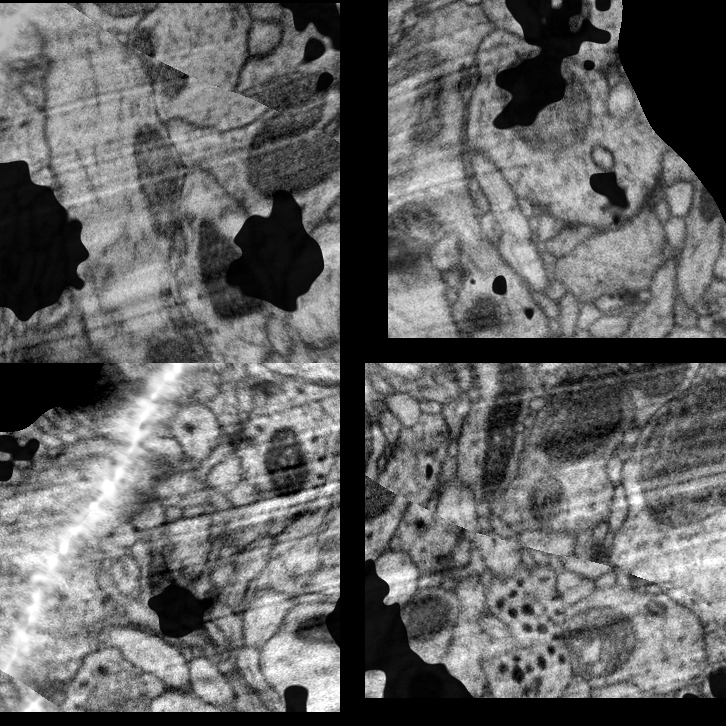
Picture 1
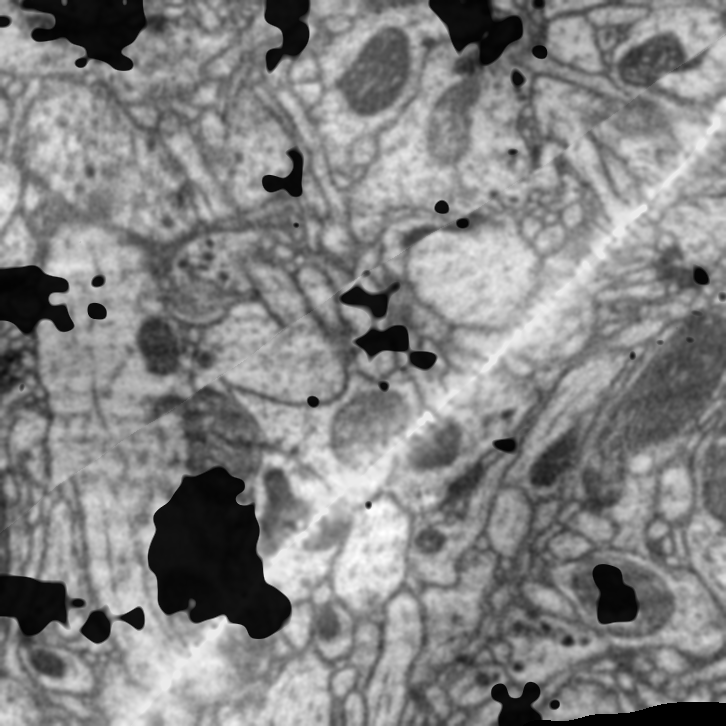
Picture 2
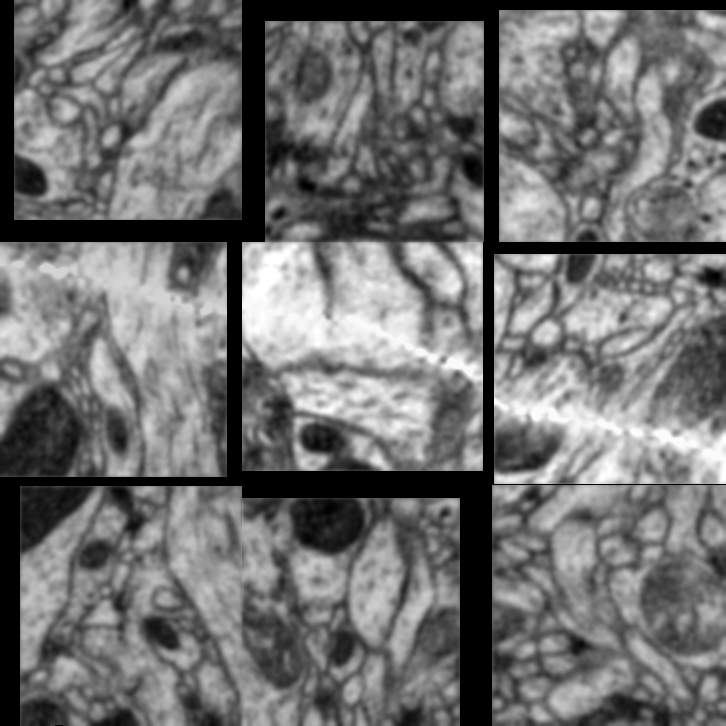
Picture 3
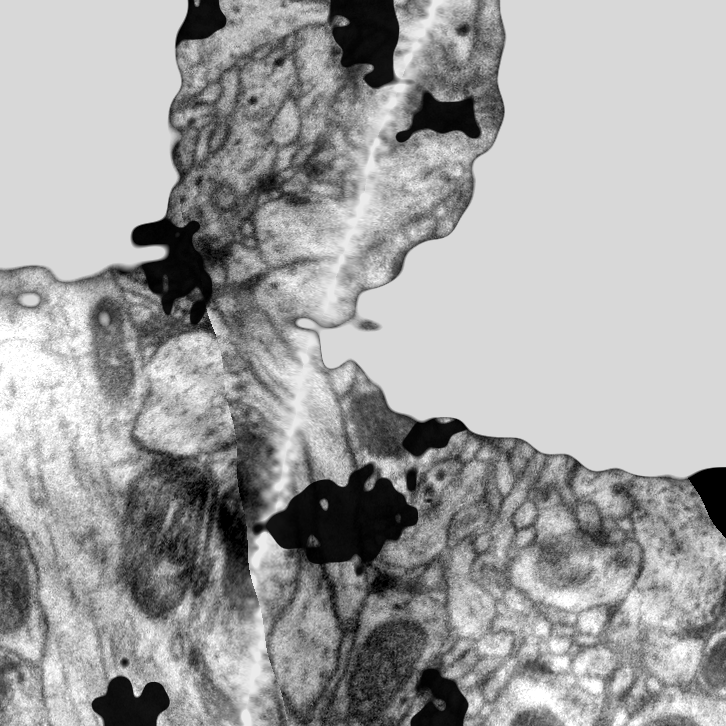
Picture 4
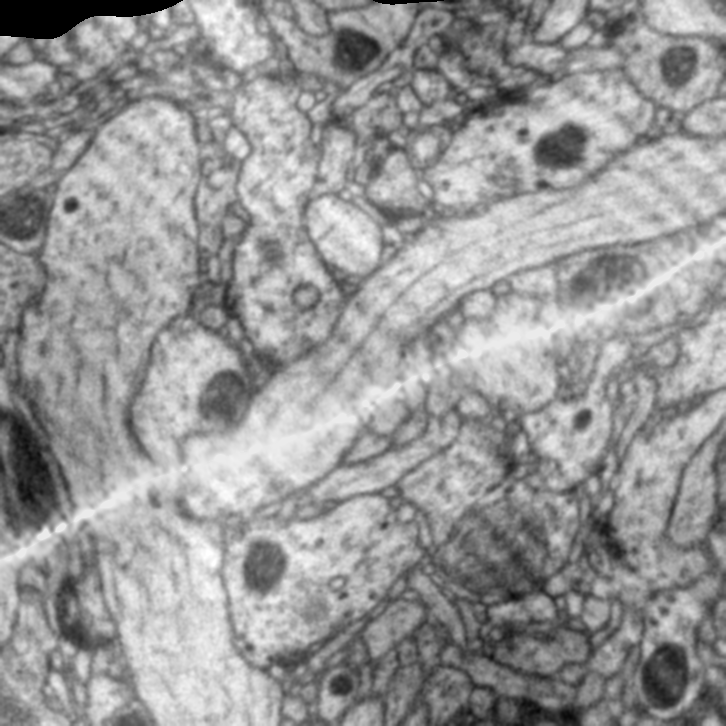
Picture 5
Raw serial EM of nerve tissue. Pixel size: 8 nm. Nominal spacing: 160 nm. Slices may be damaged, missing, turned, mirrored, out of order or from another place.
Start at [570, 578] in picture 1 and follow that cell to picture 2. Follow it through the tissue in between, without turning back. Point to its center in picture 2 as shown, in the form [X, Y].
[569, 546]

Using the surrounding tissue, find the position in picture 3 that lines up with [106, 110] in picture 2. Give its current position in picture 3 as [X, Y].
[196, 37]

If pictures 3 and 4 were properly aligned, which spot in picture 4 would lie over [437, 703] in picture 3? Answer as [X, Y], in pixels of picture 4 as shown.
[396, 722]

